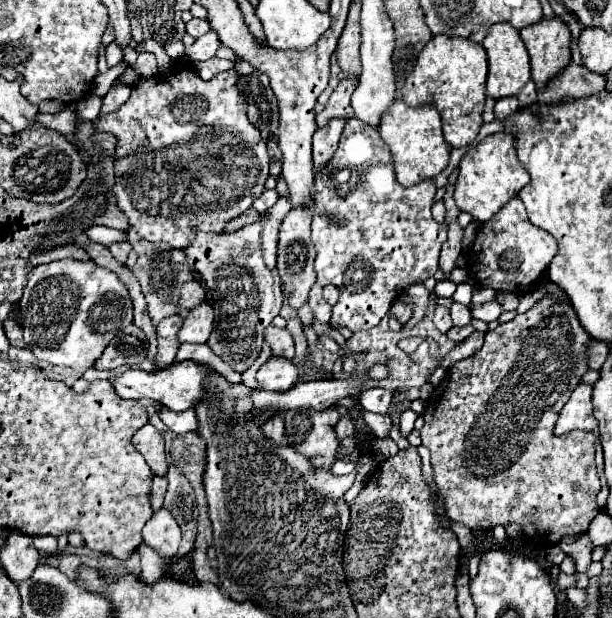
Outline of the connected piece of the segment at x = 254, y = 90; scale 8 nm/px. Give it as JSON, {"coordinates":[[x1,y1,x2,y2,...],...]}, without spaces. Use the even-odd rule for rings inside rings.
{"coordinates":[[242,59,234,63,234,71,238,75,238,91,248,105,248,119,256,125,268,147,270,175,278,177,282,169,282,153,278,153,278,103,268,85,268,77,246,65]]}

